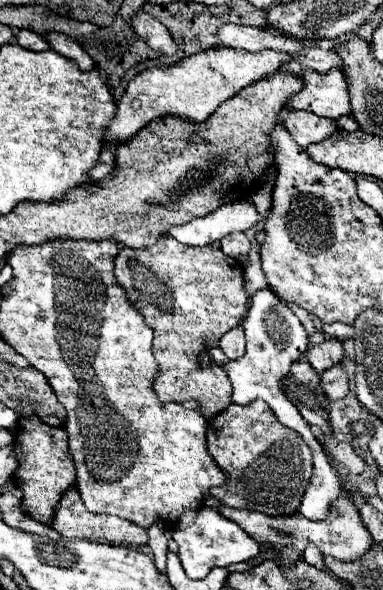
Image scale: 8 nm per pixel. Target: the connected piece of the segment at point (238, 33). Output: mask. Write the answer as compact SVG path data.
M224 24L216 38L224 46L244 48L244 50L264 50L264 48L284 48L284 52L296 52L296 44L292 40L284 40L284 36L274 36L264 28L254 26L238 26L238 24Z

